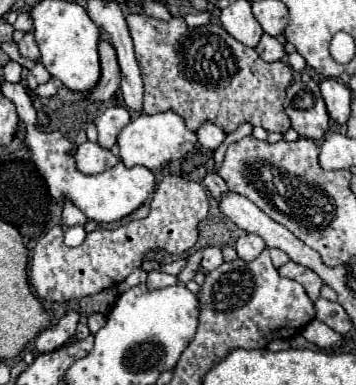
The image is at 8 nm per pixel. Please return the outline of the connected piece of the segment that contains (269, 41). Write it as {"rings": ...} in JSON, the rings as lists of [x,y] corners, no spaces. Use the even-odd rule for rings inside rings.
{"rings":[[[267,33],[261,37],[261,41],[259,41],[259,45],[257,45],[255,49],[257,49],[259,57],[261,57],[263,61],[267,61],[267,63],[281,61],[281,59],[285,57],[283,45],[281,45],[275,37],[271,37],[271,35],[267,35]]]}

